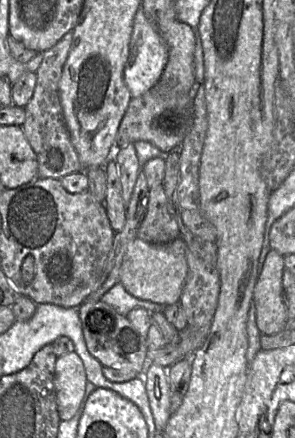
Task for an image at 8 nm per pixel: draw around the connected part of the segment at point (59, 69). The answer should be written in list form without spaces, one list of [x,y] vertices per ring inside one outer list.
[[[73,32],[66,33],[52,48],[43,52],[43,60],[38,68],[37,83],[32,98],[24,107],[23,132],[37,156],[38,177],[60,179],[74,172],[82,172],[83,167],[72,144],[63,114],[60,99],[60,79],[72,45]]]

